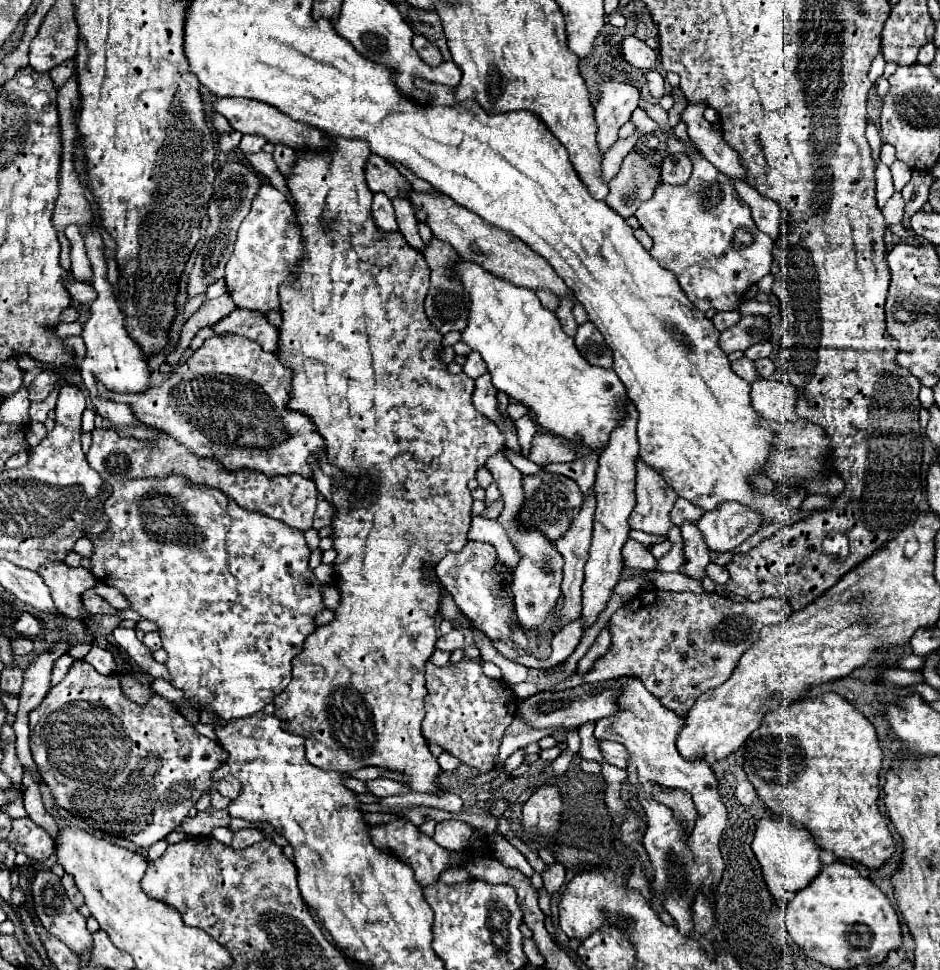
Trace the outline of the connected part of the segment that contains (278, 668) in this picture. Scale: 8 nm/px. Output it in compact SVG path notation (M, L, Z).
M169 476L165 480L145 478L145 480L115 482L109 490L105 490L105 494L101 492L101 496L91 500L91 506L95 506L103 496L105 496L103 514L109 518L109 528L103 534L89 536L95 544L95 554L91 556L91 564L93 564L91 572L99 582L117 588L131 602L131 608L135 612L139 612L141 616L145 616L147 620L159 626L163 648L169 654L167 670L173 676L173 686L181 690L189 702L197 702L203 710L215 714L221 720L245 718L263 710L273 700L275 694L281 694L287 688L291 680L291 660L293 656L297 656L297 652L301 652L305 636L309 636L309 632L315 630L315 624L313 624L315 614L325 608L321 600L321 592L319 592L321 584L315 578L313 570L307 566L311 552L305 544L303 532L297 532L295 528L287 528L287 524L281 524L281 520L247 512L221 490L193 484L191 480L183 476Z

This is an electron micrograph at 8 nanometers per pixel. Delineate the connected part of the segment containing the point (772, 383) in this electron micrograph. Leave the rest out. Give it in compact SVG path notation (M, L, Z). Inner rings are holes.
M755 380L751 384L753 410L767 420L797 420L795 414L795 388L779 380Z

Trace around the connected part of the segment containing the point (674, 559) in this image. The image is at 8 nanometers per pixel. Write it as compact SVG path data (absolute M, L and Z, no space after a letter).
M673 526L673 532L669 532L669 540L673 542L673 548L669 550L669 554L657 560L655 570L659 572L679 572L679 566L683 564L683 538L677 526Z

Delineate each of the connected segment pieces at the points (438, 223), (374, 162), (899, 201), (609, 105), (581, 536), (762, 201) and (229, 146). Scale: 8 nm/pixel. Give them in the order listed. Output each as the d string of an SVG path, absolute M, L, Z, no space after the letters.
M411 190L407 200L413 204L417 222L427 224L431 228L433 236L437 236L439 240L449 242L463 260L477 262L485 270L489 270L489 272L493 272L493 274L497 274L501 278L507 278L517 286L525 286L525 288L531 288L531 290L549 288L557 296L573 298L573 294L569 292L565 282L557 276L557 272L549 266L547 260L543 260L539 254L535 254L527 244L523 244L511 232L501 230L495 224L485 222L481 216L473 214L471 210L455 204L455 200L449 198L447 194L435 196L431 192L415 192L415 190Z
M371 154L365 164L365 180L371 192L383 192L389 198L405 198L411 184L381 156Z
M895 192L895 194L887 200L887 204L881 208L881 212L883 212L887 224L901 223L904 214L903 196Z
M607 80L597 86L597 104L595 104L595 120L597 120L597 142L601 152L607 152L609 146L617 140L617 130L629 122L631 112L637 108L639 90L633 84Z
M589 494L585 500L583 500L583 506L581 506L581 512L577 514L577 518L573 520L569 532L565 532L565 536L561 540L555 542L555 548L557 552L563 556L565 560L565 566L563 566L563 608L559 610L559 628L575 622L579 616L581 616L581 584L583 584L583 568L585 568L585 562L587 562L587 556L589 556L589 546L591 546L591 530L593 530L593 514L595 514L595 494Z
M731 178L731 182L741 200L751 208L751 218L757 224L757 228L769 234L773 240L777 240L777 236L781 236L781 228L785 222L785 214L781 212L781 208L777 208L777 202L761 196L757 190L749 188L739 178Z
M227 132L227 134L219 134L217 136L217 144L219 144L219 148L223 152L235 150L239 146L239 142L241 142L241 134L239 132Z

